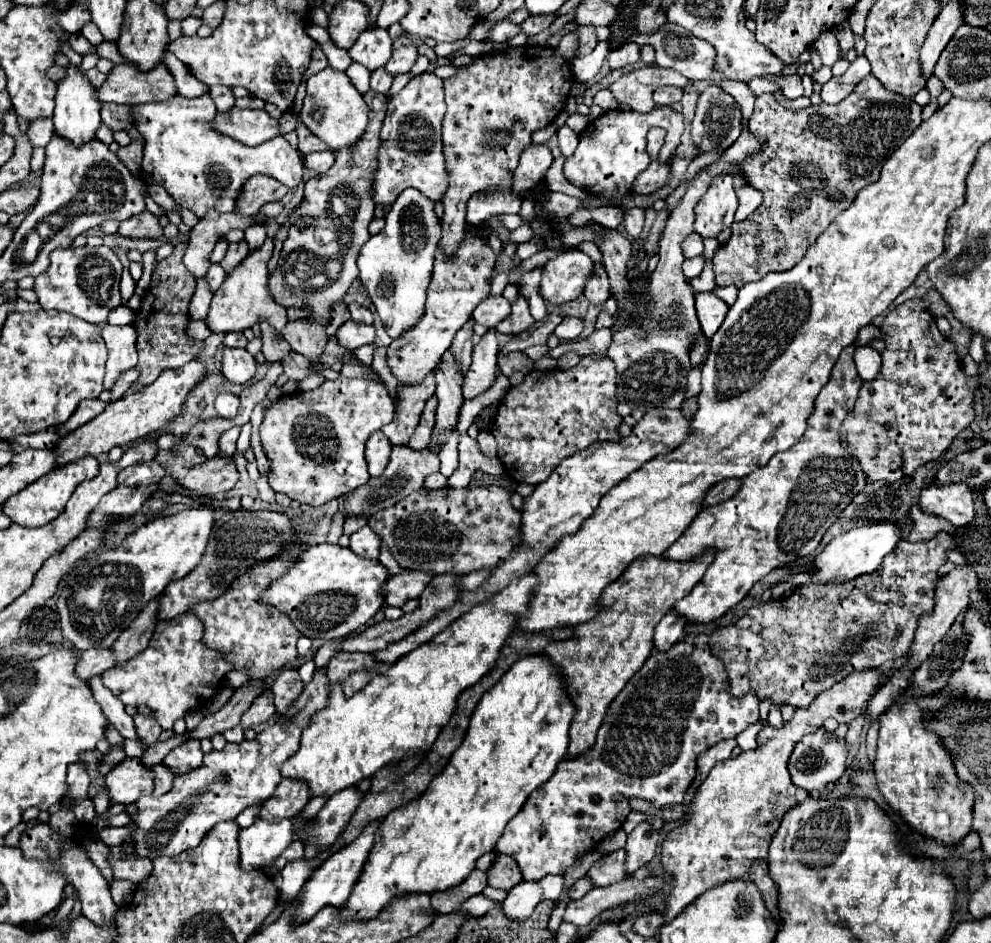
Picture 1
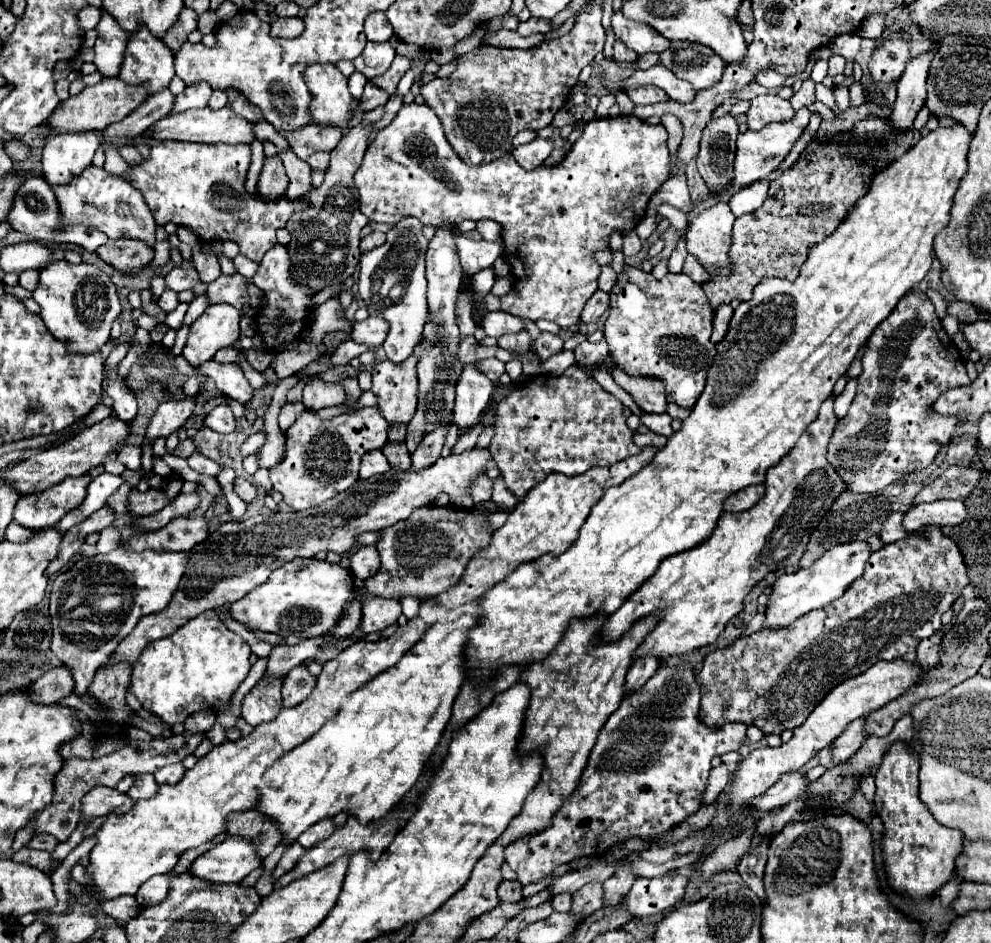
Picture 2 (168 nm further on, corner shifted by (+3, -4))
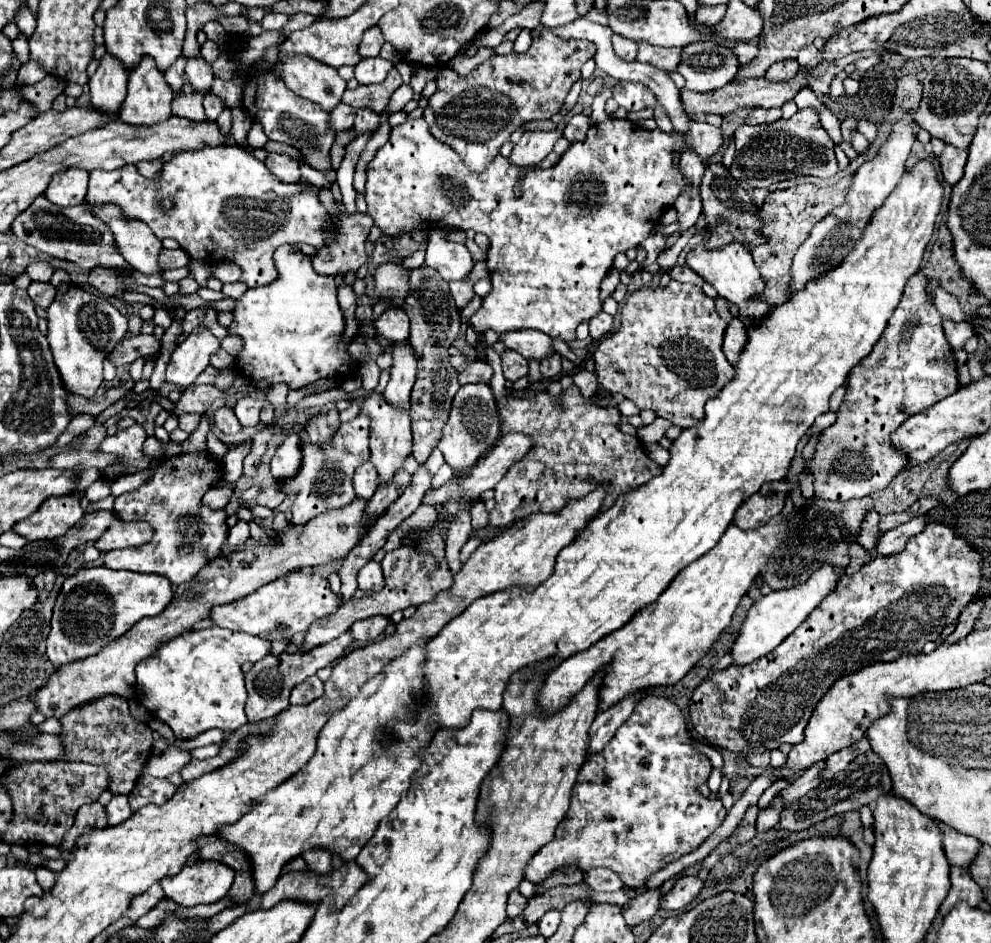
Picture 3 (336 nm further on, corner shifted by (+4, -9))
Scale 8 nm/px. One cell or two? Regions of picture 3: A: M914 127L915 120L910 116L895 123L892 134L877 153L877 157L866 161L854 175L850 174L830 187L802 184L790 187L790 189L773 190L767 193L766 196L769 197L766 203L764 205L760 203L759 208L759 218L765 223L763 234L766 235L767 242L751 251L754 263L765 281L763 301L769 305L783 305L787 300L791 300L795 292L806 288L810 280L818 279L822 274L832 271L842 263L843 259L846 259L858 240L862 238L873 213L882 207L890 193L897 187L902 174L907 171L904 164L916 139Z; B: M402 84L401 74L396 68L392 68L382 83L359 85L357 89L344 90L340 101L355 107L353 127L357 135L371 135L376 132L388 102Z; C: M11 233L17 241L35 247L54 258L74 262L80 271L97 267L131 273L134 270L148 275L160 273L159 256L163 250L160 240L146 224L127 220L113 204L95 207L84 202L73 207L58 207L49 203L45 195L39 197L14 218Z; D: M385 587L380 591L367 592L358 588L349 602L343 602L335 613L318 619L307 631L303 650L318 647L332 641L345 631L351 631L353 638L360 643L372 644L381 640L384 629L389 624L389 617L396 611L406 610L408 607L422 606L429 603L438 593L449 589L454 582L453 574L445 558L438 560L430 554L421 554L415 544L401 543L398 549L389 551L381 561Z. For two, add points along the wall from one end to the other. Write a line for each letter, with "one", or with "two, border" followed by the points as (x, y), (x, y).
A: two, border (853, 175), (844, 201), (826, 214), (795, 250), (790, 268), (787, 299)
B: two, border (356, 110), (360, 107), (369, 107), (380, 116)
C: two, border (82, 205), (97, 216), (109, 229), (113, 234), (113, 239), (119, 253), (135, 269)
D: two, border (388, 618), (382, 614), (375, 614), (358, 620), (350, 629)

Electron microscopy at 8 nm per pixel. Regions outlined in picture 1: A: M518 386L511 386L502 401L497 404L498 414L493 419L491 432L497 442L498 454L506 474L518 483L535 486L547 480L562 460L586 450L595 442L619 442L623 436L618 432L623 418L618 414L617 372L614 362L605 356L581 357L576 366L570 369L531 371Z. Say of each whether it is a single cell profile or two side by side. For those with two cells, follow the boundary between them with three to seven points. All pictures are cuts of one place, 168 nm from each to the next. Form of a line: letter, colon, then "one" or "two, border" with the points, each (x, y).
A: one

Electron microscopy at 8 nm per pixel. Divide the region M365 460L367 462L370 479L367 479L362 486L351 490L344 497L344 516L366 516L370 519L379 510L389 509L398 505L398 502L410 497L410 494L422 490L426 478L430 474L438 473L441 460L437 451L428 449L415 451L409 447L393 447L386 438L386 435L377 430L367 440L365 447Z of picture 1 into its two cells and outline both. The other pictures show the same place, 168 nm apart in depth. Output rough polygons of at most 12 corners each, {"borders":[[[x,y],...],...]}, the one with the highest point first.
{"borders":[[[381,430],[367,440],[370,477],[385,470],[392,447]],[[392,447],[385,470],[344,497],[344,516],[389,509],[438,473],[437,451]]]}

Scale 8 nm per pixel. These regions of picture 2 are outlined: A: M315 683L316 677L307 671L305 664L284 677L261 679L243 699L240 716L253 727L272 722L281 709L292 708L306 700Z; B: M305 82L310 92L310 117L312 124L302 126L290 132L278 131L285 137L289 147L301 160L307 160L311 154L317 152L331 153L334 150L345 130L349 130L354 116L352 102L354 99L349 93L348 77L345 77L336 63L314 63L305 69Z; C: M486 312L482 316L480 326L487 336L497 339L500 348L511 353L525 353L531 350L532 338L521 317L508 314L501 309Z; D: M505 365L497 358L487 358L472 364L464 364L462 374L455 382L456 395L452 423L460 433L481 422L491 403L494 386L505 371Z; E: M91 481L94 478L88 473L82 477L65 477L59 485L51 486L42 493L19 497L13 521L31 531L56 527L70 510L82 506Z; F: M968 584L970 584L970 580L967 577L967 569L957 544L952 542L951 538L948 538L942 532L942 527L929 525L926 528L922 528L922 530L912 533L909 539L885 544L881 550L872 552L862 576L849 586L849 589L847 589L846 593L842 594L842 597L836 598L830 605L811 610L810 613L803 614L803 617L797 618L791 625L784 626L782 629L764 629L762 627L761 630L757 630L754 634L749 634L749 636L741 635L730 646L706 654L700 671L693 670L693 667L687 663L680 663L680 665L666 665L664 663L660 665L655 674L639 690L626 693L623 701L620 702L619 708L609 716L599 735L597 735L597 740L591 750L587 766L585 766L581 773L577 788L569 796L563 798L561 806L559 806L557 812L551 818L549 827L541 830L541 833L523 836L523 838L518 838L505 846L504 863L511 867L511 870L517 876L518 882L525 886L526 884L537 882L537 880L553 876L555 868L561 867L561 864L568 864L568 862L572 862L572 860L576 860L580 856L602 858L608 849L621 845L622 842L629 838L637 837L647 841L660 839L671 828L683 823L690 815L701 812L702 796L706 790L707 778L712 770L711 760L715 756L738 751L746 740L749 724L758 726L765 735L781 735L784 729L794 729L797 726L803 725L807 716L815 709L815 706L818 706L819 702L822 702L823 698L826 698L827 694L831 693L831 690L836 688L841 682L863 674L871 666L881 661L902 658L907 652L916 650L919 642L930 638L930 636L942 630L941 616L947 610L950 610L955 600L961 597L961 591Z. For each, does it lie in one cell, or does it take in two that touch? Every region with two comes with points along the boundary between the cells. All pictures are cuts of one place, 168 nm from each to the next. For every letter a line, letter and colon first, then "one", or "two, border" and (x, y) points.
A: two, border (282, 677), (280, 690), (282, 708)
B: two, border (312, 123), (336, 126), (342, 131)
C: two, border (525, 329), (504, 333), (496, 338)
D: two, border (476, 364), (485, 374), (494, 384)
E: one
F: two, border (698, 671), (698, 717), (711, 727), (729, 721), (742, 721), (747, 725)

